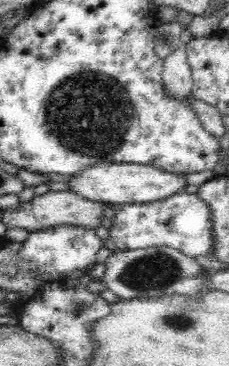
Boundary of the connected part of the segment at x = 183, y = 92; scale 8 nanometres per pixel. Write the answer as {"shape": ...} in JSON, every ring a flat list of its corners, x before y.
{"shape":[[184,43,180,44,180,48,174,54,170,54,166,60,163,60,161,79,167,94,186,103,188,96,192,95,193,78,185,59,184,47]]}

